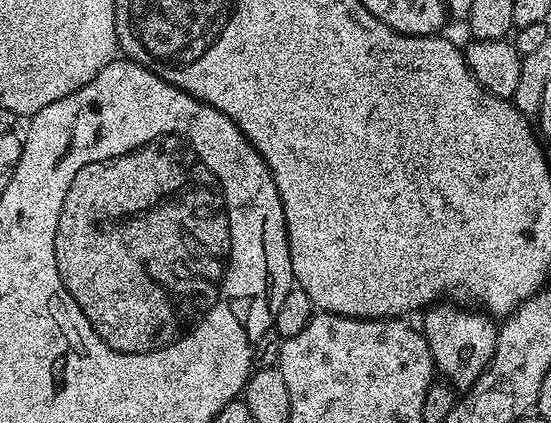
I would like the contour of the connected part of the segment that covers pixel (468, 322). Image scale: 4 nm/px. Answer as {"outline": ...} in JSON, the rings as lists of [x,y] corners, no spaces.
{"outline":[[[436,302],[422,313],[421,319],[421,331],[427,339],[436,373],[456,390],[472,388],[495,353],[499,337],[496,321],[482,311],[455,302]]]}

